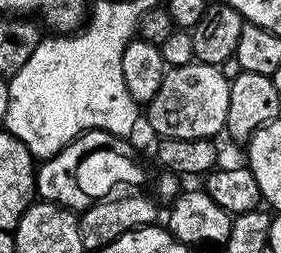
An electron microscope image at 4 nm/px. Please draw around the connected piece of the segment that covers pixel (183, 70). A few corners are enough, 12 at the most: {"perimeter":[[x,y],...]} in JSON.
{"perimeter":[[214,64],[169,67],[146,105],[163,138],[225,131],[229,80]]}

